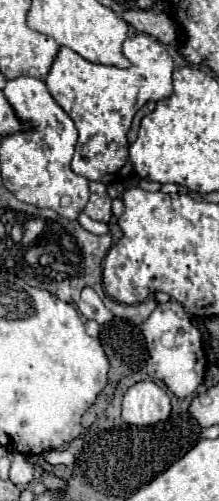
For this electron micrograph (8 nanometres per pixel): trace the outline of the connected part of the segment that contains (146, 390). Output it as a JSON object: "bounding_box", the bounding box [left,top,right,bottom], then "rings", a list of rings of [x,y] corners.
{"bounding_box":[122,382,170,426],"rings":[[[138,382],[124,394],[122,420],[132,426],[152,426],[170,416],[170,396],[154,382]]]}

